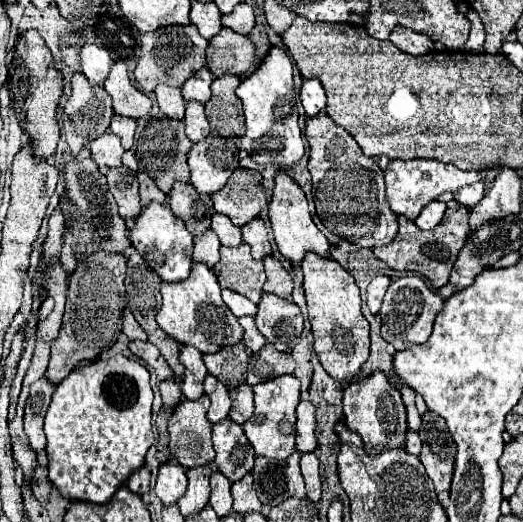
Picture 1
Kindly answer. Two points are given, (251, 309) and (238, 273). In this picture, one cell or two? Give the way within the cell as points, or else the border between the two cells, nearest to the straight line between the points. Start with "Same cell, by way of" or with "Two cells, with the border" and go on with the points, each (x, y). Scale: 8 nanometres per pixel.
Two cells, with the border (222, 288), (231, 289), (231, 291), (234, 291), (235, 293), (240, 293), (241, 295), (248, 297), (253, 303), (257, 304)

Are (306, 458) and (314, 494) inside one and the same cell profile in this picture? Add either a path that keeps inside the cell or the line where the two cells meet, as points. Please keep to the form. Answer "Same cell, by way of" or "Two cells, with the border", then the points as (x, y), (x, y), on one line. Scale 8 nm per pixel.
Same cell, by way of (315, 477)

